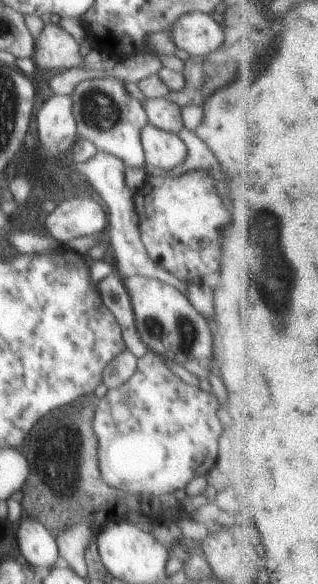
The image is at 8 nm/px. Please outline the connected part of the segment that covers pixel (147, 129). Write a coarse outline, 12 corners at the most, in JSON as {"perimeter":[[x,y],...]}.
{"perimeter":[[147,123],[145,162],[173,170],[187,158],[178,134]]}

